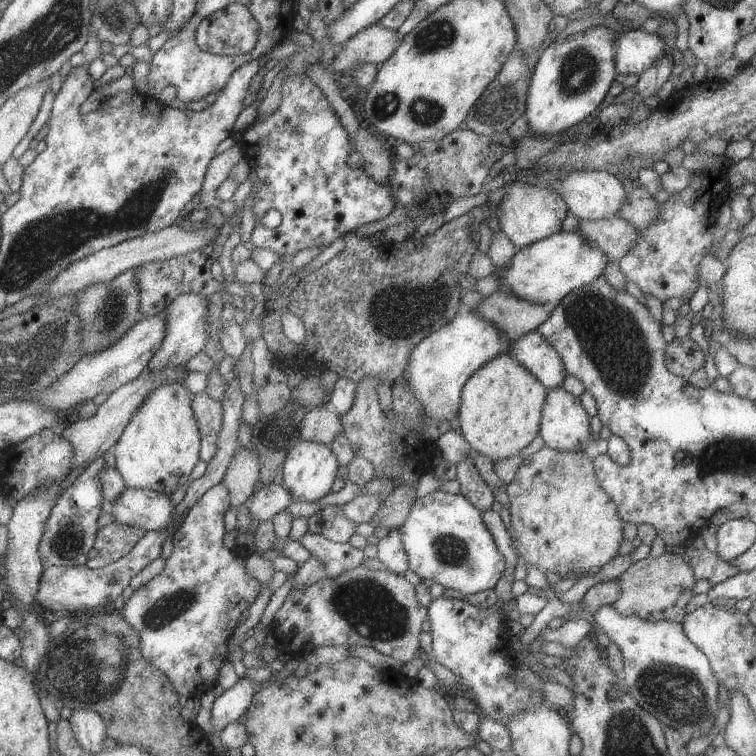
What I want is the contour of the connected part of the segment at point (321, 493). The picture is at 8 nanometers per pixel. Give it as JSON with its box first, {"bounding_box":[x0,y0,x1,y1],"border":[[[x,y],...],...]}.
{"bounding_box":[281,440,339,502],"border":[[[300,440],[287,451],[287,456],[281,467],[281,485],[293,500],[320,502],[328,494],[333,480],[337,477],[336,472],[339,468],[337,465],[337,459],[327,445]]]}

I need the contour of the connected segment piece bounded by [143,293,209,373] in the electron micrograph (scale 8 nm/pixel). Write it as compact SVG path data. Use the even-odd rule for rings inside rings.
M183 293L169 302L162 312L164 312L166 331L164 332L159 348L157 348L153 356L149 359L143 373L160 371L169 365L173 365L174 367L183 365L189 360L189 357L203 350L208 337L209 324L207 322L207 302L205 301L205 297Z

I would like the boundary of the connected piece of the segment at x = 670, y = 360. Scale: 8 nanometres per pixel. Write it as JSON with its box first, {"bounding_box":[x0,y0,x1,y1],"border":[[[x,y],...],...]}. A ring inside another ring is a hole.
{"bounding_box":[664,335,706,379],"border":[[[687,335],[674,337],[669,344],[666,344],[664,359],[669,372],[687,379],[690,374],[703,368],[706,356],[697,343]]]}

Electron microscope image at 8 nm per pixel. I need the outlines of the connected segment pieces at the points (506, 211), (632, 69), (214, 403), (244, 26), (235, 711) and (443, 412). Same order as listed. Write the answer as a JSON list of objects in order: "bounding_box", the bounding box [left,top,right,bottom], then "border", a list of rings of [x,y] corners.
[{"bounding_box":[496,180,568,249],"border":[[[515,180],[513,184],[503,187],[504,194],[496,206],[496,217],[500,230],[517,249],[561,231],[560,226],[568,215],[568,208],[556,192],[523,180]]]},{"bounding_box":[614,26,667,76],"border":[[[638,26],[619,32],[614,44],[616,74],[639,76],[651,63],[665,55],[667,48],[661,39]]]},{"bounding_box":[191,392,222,463],"border":[[[204,392],[193,393],[191,408],[200,432],[199,458],[208,463],[217,450],[216,440],[222,427],[222,404]]]},{"bounding_box":[194,2,258,56],"border":[[[230,2],[202,18],[194,38],[202,51],[223,56],[242,55],[255,46],[258,24],[246,6]]]},{"bounding_box":[210,676,254,734],"border":[[[244,676],[238,679],[233,686],[225,689],[220,697],[214,698],[210,723],[215,734],[230,722],[236,721],[247,710],[254,695],[254,684],[254,681]]]},{"bounding_box":[402,312,509,429],"border":[[[473,312],[455,316],[441,328],[420,340],[409,353],[402,378],[430,423],[449,422],[457,429],[460,394],[465,381],[488,360],[509,352],[509,340],[494,324]]]}]

